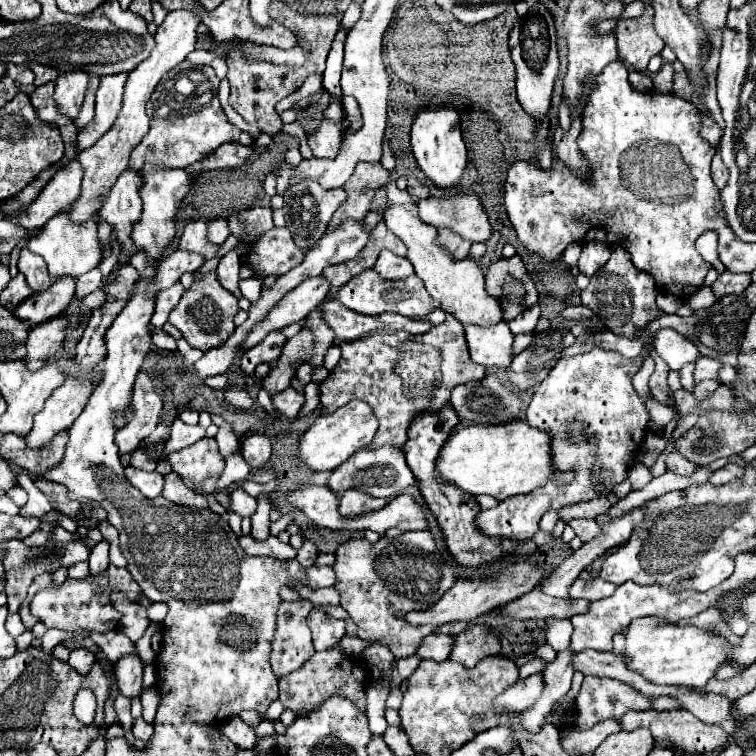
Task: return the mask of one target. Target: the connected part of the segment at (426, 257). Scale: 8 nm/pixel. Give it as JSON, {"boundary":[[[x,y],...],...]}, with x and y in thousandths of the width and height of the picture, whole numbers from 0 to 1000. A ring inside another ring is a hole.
{"boundary":[[[512,269],[509,276],[509,295],[512,300],[538,324],[538,340],[544,343],[549,353],[549,364],[560,369],[562,382],[573,396],[583,401],[583,409],[589,414],[602,417],[612,430],[626,427],[636,433],[649,433],[665,425],[665,411],[657,396],[642,385],[642,364],[636,353],[623,343],[599,343],[589,327],[578,321],[578,303],[567,300],[567,295],[557,295],[552,290],[552,271],[538,269],[538,271],[517,271]]]}

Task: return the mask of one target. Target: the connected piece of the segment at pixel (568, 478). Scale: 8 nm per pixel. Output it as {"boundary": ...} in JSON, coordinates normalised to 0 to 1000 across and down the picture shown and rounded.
{"boundary":[[[692,557],[602,567],[581,602],[578,620],[589,636],[604,642],[607,647],[626,655],[649,655],[660,663],[679,655],[697,655],[724,636],[734,636],[737,642],[755,639],[761,628],[761,623],[737,623],[731,618],[726,570],[700,565]]]}

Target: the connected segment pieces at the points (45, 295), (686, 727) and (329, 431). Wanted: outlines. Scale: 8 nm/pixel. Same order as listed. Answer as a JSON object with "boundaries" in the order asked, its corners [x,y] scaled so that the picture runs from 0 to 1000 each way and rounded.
{"boundaries":[[[[86,364],[81,369],[73,369],[73,374],[65,380],[65,385],[44,388],[38,396],[33,396],[22,409],[20,417],[30,425],[38,425],[41,433],[52,430],[57,425],[65,425],[81,411],[89,409],[99,390],[99,369]]],[[[888,938],[888,940],[829,940],[821,948],[821,959],[827,967],[840,967],[840,964],[858,964],[861,972],[866,975],[866,980],[874,978],[874,985],[888,988],[888,991],[901,991],[911,999],[930,999],[930,996],[940,996],[954,991],[964,972],[951,962],[951,959],[935,959],[930,954],[925,954],[917,943],[906,940],[906,938]]],[[[462,530],[443,546],[425,549],[414,560],[414,565],[396,583],[396,607],[403,610],[406,618],[414,623],[440,623],[456,607],[462,607],[462,602],[485,591],[493,583],[499,565],[501,565],[499,552],[483,530]]]]}

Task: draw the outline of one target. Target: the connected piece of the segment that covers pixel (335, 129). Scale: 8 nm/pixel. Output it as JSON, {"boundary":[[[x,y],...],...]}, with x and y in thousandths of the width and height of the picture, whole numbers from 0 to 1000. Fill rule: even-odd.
{"boundary":[[[425,157],[425,168],[409,181],[409,194],[419,210],[440,210],[451,194],[451,165]]]}

